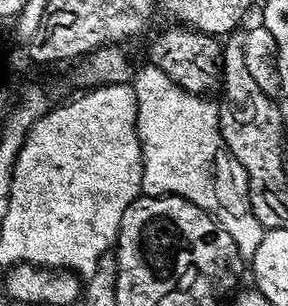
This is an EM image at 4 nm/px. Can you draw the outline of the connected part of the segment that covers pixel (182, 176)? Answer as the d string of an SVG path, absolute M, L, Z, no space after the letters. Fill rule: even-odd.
M151 62L145 64L145 68L141 72L139 69L134 76L138 102L136 129L144 163L141 193L145 196L181 196L194 202L194 206L198 206L203 212L209 212L223 226L226 234L234 238L241 257L252 257L254 250L258 250L266 229L262 226L262 222L258 222L250 206L246 170L242 170L240 163L232 157L230 150L224 144L220 133L220 114L217 105L213 101L211 104L208 101L211 99L203 95L188 92L182 86L178 86L155 64Z

